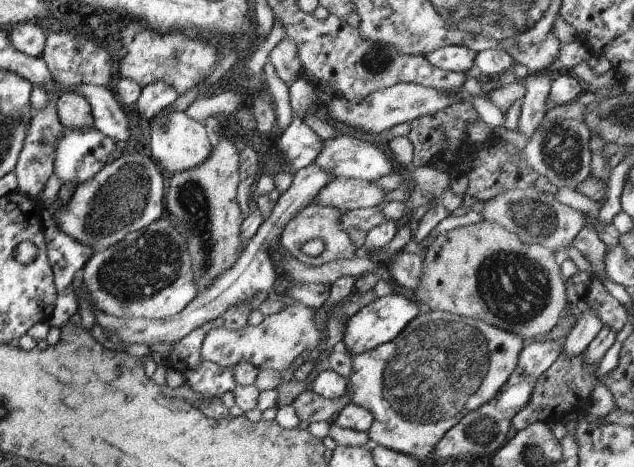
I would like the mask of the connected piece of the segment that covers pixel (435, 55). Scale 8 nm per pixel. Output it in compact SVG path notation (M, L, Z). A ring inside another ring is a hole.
M449 45L424 54L429 64L447 72L467 73L474 70L476 53L461 45Z

